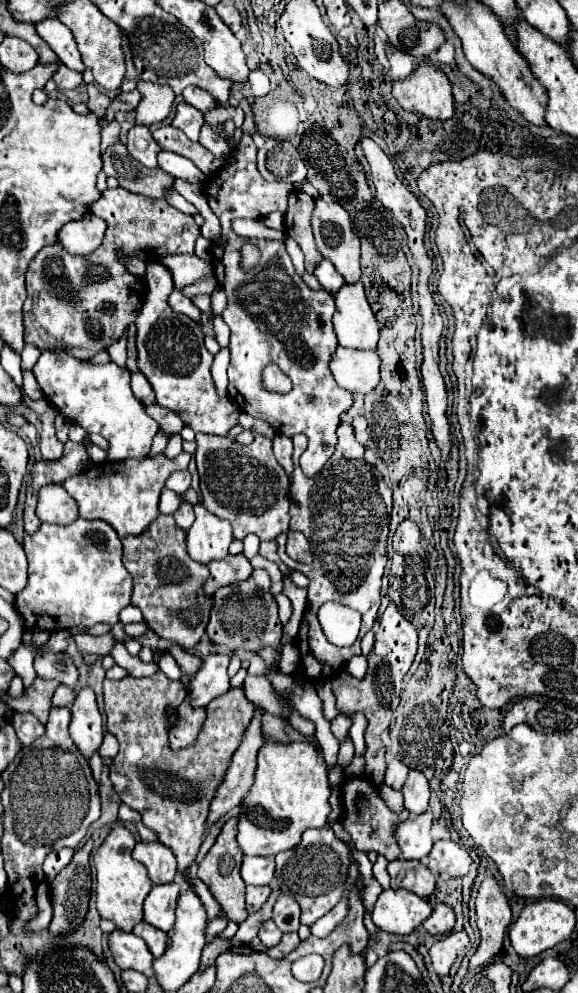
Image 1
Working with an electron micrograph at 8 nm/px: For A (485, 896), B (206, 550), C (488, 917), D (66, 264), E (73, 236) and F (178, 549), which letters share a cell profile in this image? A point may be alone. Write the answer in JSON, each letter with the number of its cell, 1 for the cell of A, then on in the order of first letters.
{"A":1,"B":2,"C":1,"D":3,"E":4,"F":5}

